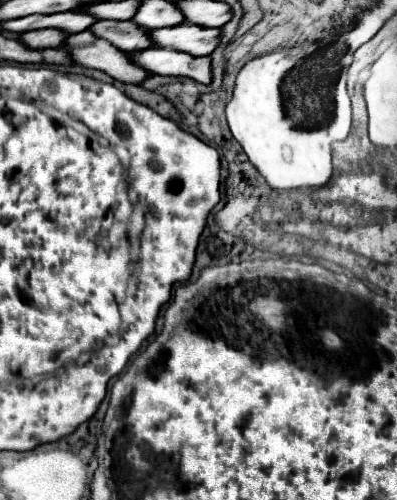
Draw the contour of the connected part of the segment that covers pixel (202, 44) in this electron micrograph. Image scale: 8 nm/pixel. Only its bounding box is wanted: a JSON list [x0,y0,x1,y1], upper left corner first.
[149,23,221,57]

